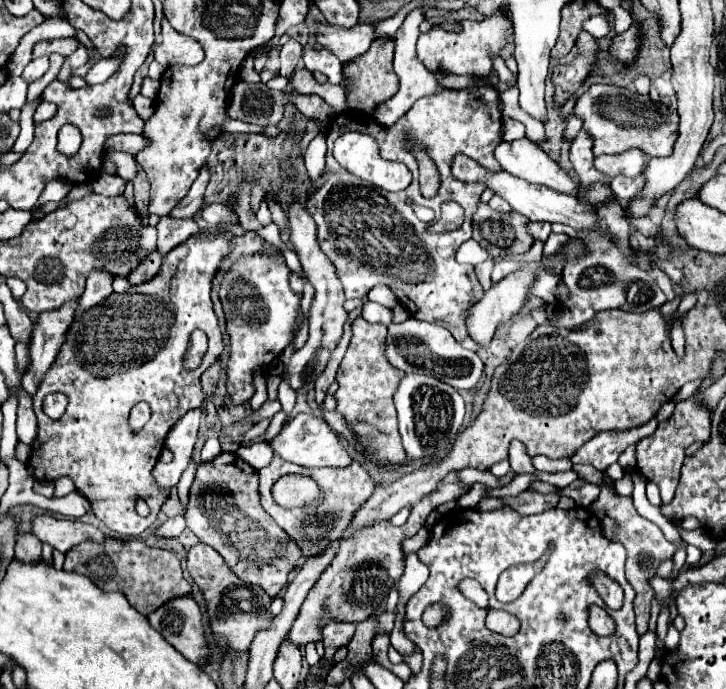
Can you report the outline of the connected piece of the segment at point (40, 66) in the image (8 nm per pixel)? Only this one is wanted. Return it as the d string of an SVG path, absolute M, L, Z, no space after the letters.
M48 57L32 59L32 61L30 61L30 63L24 67L22 79L24 79L26 83L32 83L32 81L36 81L38 77L42 77L46 71L48 71Z

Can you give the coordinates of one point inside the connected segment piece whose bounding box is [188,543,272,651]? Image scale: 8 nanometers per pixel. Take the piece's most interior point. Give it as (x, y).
(237, 611)

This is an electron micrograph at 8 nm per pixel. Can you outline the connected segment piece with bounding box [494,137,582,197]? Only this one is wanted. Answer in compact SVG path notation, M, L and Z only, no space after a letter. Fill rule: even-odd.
M526 137L510 143L500 143L494 155L502 169L514 177L520 177L528 183L548 185L558 193L580 197L582 185L568 177L568 173L554 159L550 159L536 143Z

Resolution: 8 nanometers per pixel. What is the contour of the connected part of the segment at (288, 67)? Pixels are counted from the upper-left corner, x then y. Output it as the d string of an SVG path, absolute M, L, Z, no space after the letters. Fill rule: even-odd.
M288 41L280 51L280 75L290 77L300 57L302 57L302 45L298 41Z

